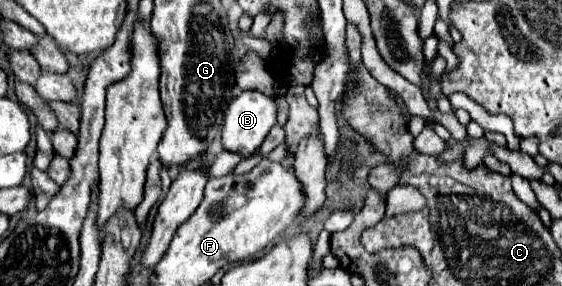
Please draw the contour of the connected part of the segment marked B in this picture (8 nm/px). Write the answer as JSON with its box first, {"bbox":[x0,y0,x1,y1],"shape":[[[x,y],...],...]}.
{"bbox":[222,92,276,156],"shape":[[[242,92],[234,98],[226,110],[224,126],[222,126],[222,148],[240,156],[252,156],[260,144],[264,142],[270,128],[276,124],[276,102],[260,92]]]}

